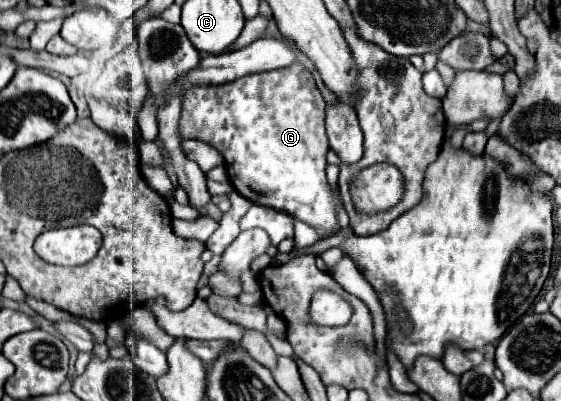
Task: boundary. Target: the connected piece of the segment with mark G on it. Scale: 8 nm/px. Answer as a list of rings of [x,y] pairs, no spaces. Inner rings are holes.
[[[303,65],[255,73],[223,85],[191,87],[183,95],[179,131],[183,139],[199,139],[213,145],[225,157],[225,169],[231,185],[251,203],[289,213],[321,233],[339,229],[331,187],[325,177],[329,151],[325,135],[325,99],[313,81],[313,75]]]

